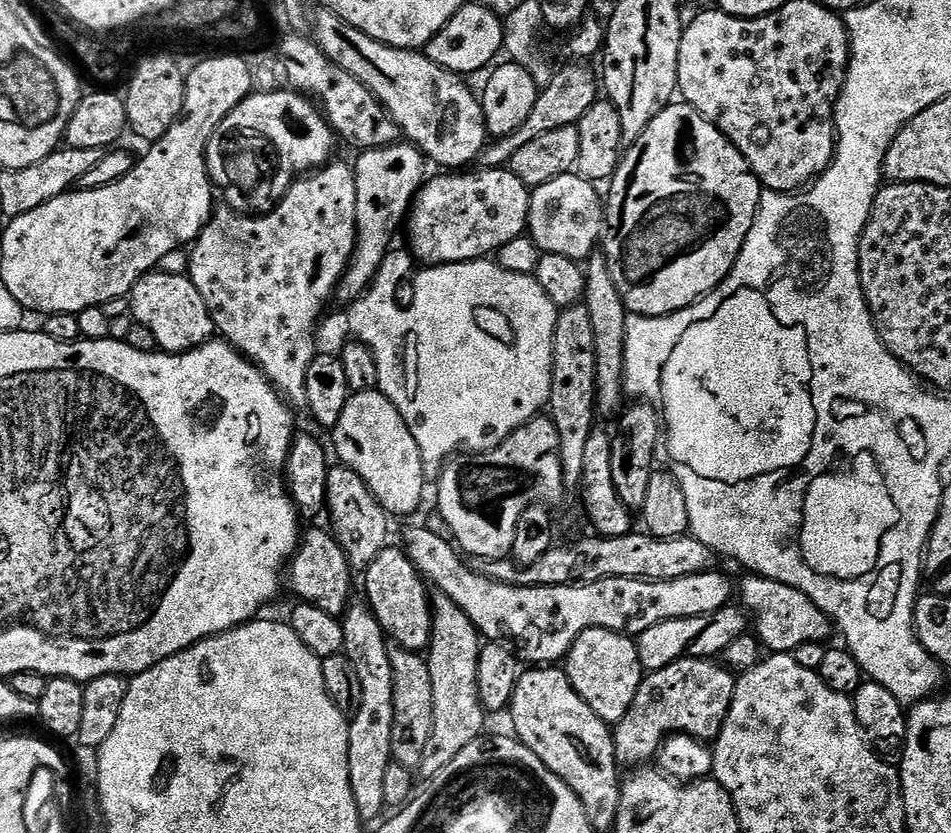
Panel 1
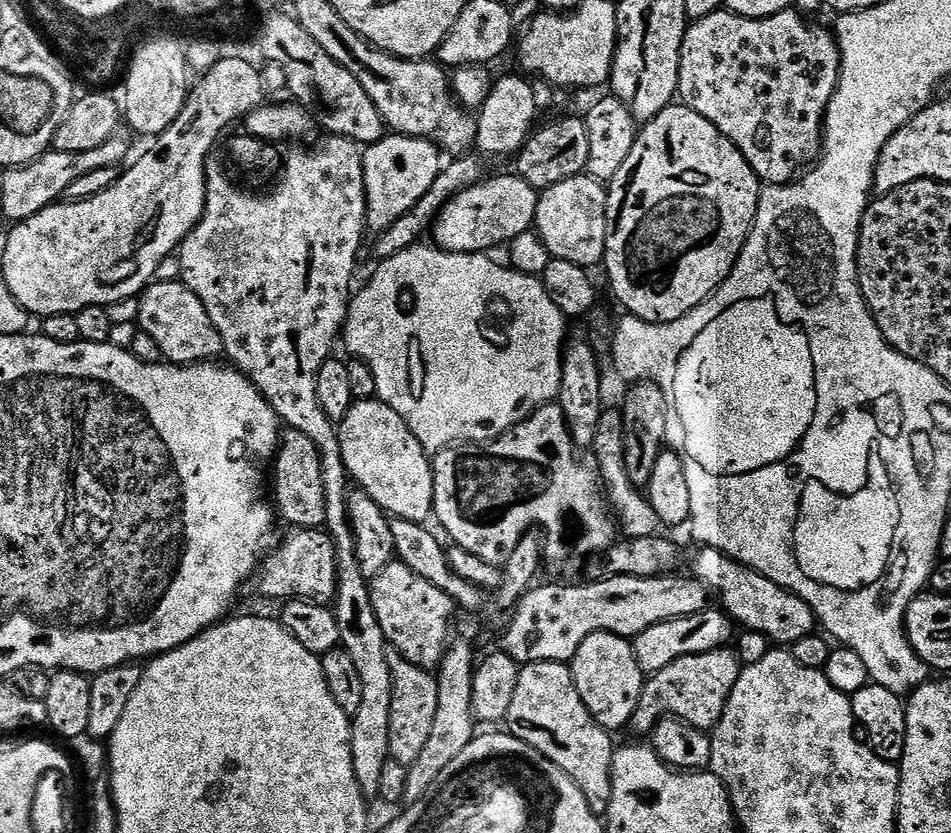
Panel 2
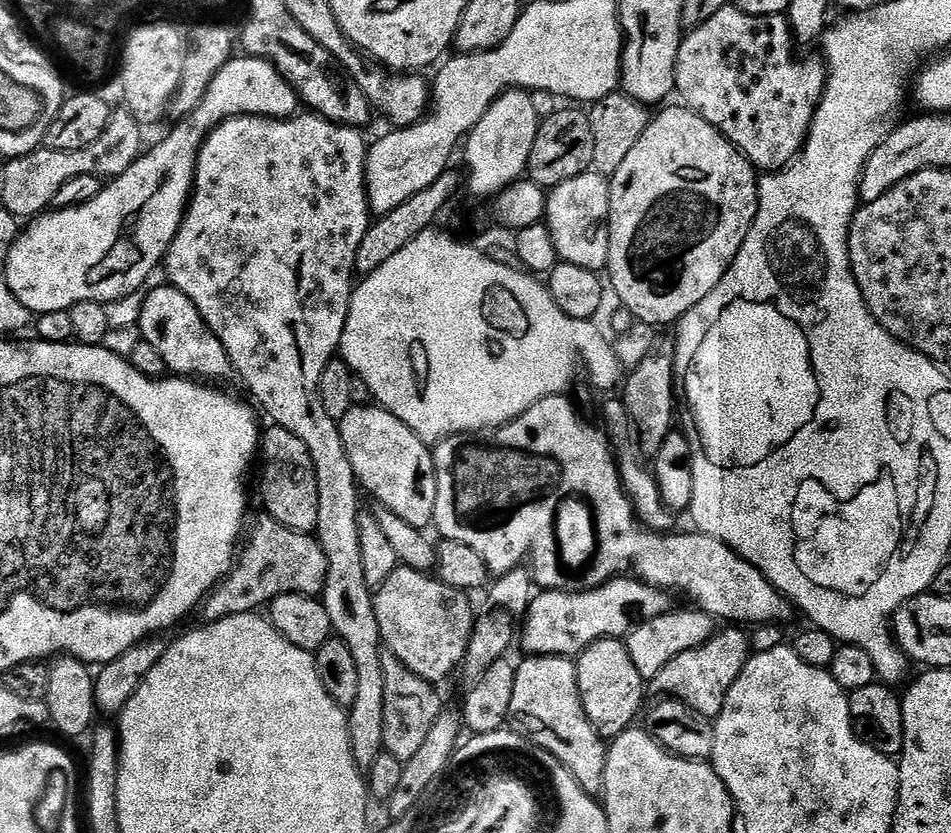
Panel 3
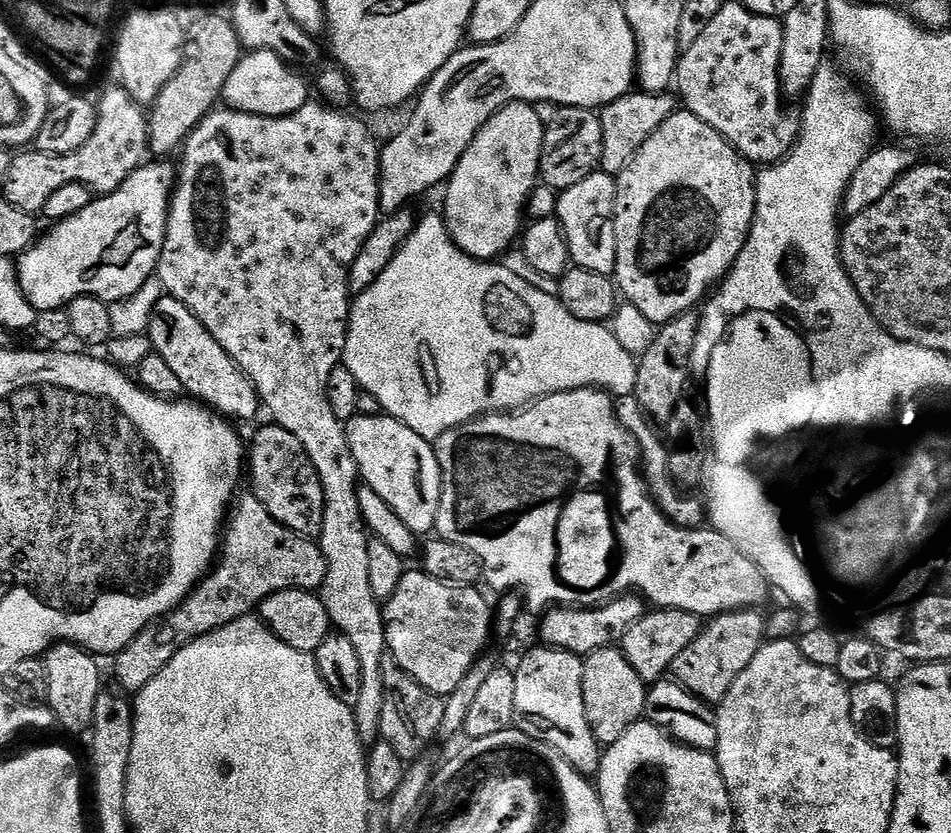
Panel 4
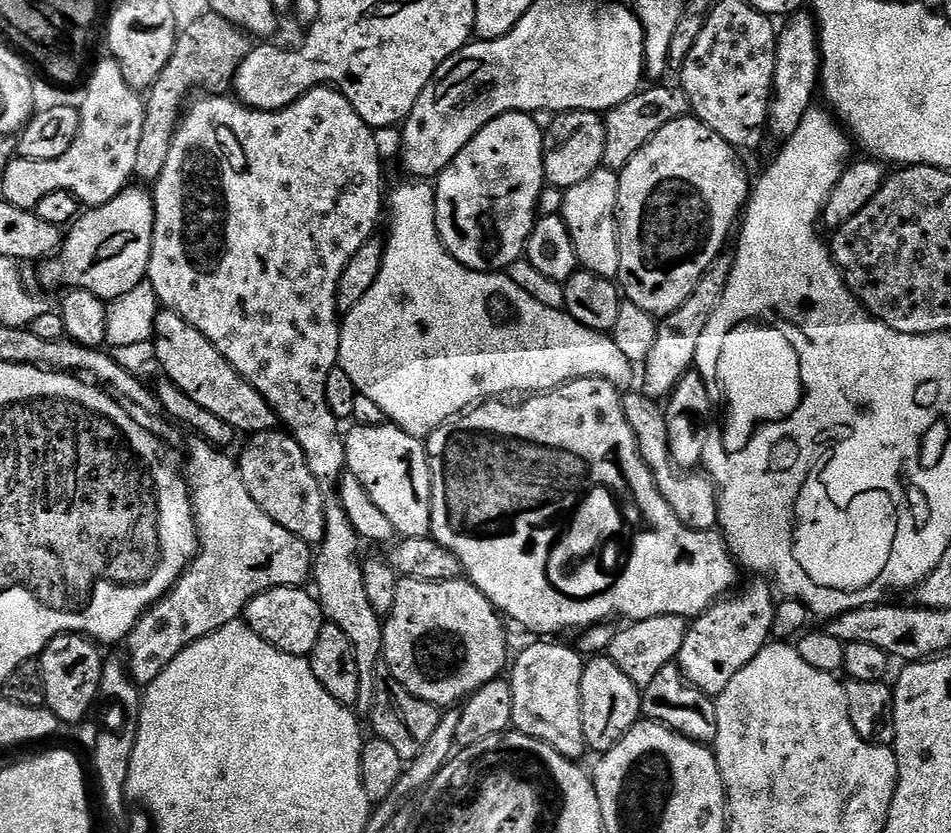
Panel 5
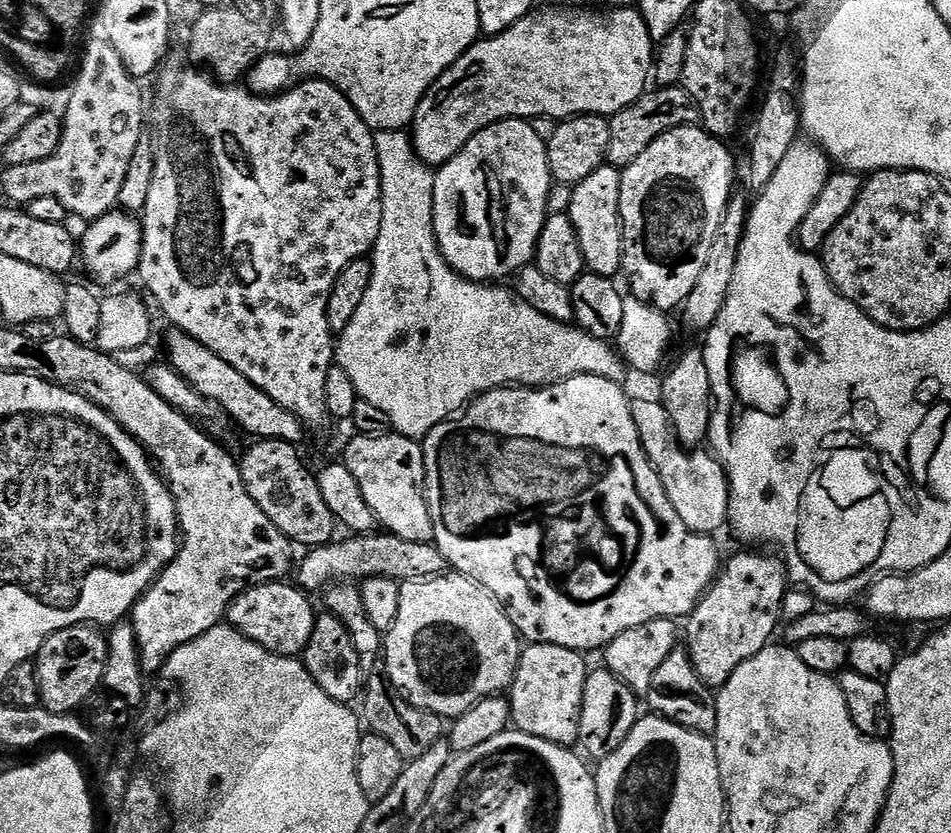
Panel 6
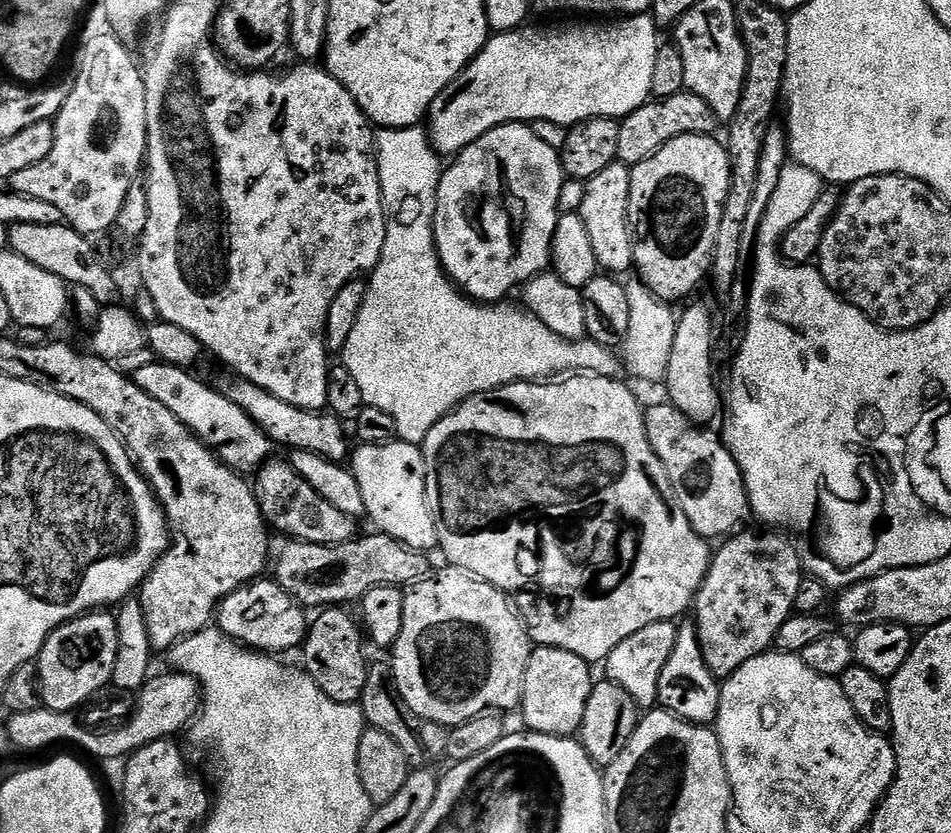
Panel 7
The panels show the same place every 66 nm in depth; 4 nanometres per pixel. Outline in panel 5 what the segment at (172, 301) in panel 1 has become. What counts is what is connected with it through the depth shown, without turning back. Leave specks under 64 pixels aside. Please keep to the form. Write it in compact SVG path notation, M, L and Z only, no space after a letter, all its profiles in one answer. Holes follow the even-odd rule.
M160 310L153 322L152 340L156 346L155 363L165 377L178 386L198 406L210 410L214 418L222 418L222 422L230 422L230 426L238 434L251 434L253 432L271 432L277 427L278 421L272 407L262 398L230 362L210 341L204 337L198 329L186 318L182 318L177 312Z

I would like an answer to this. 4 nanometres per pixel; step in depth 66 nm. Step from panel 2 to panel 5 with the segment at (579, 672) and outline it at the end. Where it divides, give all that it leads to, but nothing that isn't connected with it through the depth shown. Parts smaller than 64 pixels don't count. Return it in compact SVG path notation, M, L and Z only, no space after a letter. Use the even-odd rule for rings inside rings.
M607 654L593 656L585 663L580 687L580 713L584 742L596 754L609 752L642 719L642 692L637 684Z

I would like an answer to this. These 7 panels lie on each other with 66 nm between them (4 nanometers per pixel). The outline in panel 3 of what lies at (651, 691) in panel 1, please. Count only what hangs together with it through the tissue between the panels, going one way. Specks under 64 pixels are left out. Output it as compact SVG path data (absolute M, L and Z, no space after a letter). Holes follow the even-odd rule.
M728 626L717 631L716 635L694 650L686 650L686 654L678 654L656 675L654 687L664 698L680 700L692 712L705 718L715 718L722 714L726 694L730 694L730 686L738 682L738 674L746 666L750 655L750 636L743 627Z

